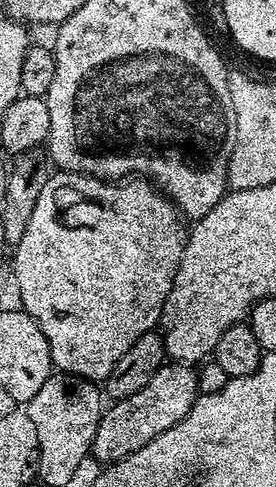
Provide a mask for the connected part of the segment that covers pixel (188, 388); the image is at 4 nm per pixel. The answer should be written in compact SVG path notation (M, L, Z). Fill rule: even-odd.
M165 364L150 376L150 381L139 392L134 392L134 396L113 401L112 407L101 413L100 423L94 432L91 457L104 462L100 464L120 462L138 452L138 448L146 448L146 444L150 444L154 436L162 436L166 428L174 428L174 424L190 412L200 394L196 375L197 371L191 365Z

